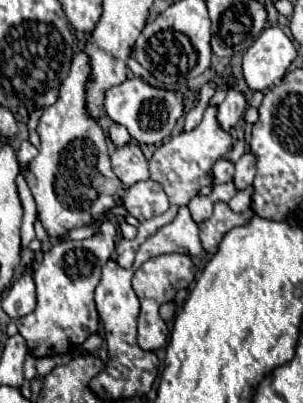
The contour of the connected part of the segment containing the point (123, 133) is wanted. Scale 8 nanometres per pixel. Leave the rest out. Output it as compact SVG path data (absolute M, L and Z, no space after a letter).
M113 123L113 125L109 127L109 137L111 137L111 141L115 143L115 147L127 145L127 143L131 141L129 131L127 131L123 125L117 125L117 123Z

